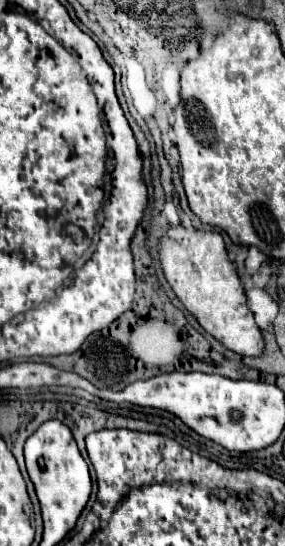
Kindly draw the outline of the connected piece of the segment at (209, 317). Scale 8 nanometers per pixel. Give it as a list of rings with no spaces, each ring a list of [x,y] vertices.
[[[171,226],[161,240],[161,264],[167,282],[175,290],[183,306],[197,318],[201,328],[219,340],[227,350],[241,356],[261,356],[265,342],[253,312],[247,306],[245,288],[233,262],[227,256],[223,238],[219,232],[185,230],[183,226]]]

